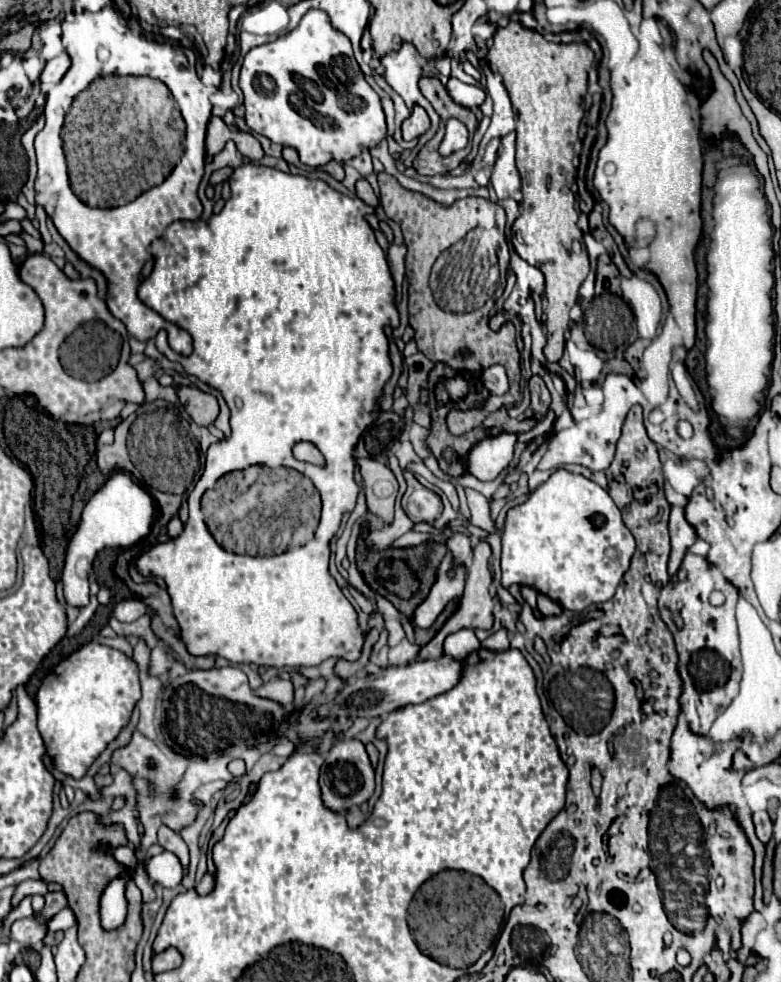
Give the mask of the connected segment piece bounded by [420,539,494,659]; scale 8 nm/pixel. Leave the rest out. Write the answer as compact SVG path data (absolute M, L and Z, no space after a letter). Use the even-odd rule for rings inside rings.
M480 541L476 547L474 547L474 559L472 559L472 565L468 569L468 579L466 579L466 589L464 589L464 595L462 595L462 601L460 601L460 609L444 623L444 627L438 631L438 635L422 647L420 651L420 657L426 657L426 659L438 659L442 657L442 643L448 635L460 631L460 629L490 629L492 627L492 609L494 609L494 603L492 603L492 597L490 597L490 583L492 583L492 575L490 575L490 557L492 557L492 549L488 545L488 541Z

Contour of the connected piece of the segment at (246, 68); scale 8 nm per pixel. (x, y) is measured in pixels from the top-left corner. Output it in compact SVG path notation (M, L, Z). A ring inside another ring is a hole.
M310 9L310 13L306 13L302 17L300 25L296 29L288 31L286 35L278 37L272 43L264 43L264 45L258 45L258 47L250 49L248 55L244 57L244 65L242 65L242 71L240 71L240 89L244 93L244 107L246 107L246 123L248 123L248 127L252 131L256 131L258 135L268 137L272 143L278 143L278 145L284 145L284 147L294 147L300 153L300 161L310 165L310 167L322 167L332 159L344 163L344 161L348 161L352 157L358 157L364 149L376 147L386 137L386 121L384 121L384 111L382 111L382 105L380 105L380 97L366 83L364 73L360 71L360 67L358 67L358 63L356 63L356 59L352 55L352 45L350 45L348 37L342 37L342 33L338 33L330 25L330 17L326 17L326 13L322 13L322 9Z

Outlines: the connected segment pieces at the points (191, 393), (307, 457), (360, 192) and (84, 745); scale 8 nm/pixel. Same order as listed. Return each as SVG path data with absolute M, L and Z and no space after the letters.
M180 387L178 389L178 397L184 403L186 411L190 413L190 417L194 419L196 425L212 425L220 413L218 401L214 395L204 393L196 387Z
M300 443L296 449L294 449L294 455L296 459L300 461L308 461L308 463L316 463L316 465L322 465L322 455L318 453L318 449L310 443Z
M358 179L356 181L356 195L370 207L378 207L378 203L380 203L376 193L372 191L372 187L370 187L370 183L366 179Z
M92 641L64 659L44 677L36 693L38 729L56 769L74 779L82 779L108 743L130 723L130 715L138 701L138 665L122 651Z

